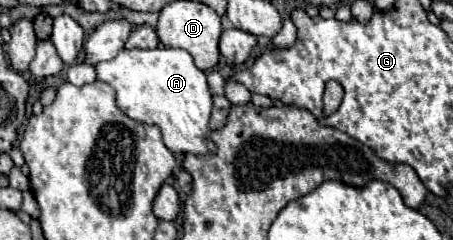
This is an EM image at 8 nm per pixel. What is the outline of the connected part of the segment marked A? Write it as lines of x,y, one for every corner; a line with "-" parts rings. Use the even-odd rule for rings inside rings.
123,49
115,59
97,63
95,71
99,81
105,81
115,89
117,107
127,117
161,129
169,151
193,155
207,155
215,151
215,143
209,139
213,95
205,73
195,67
193,57
185,49

